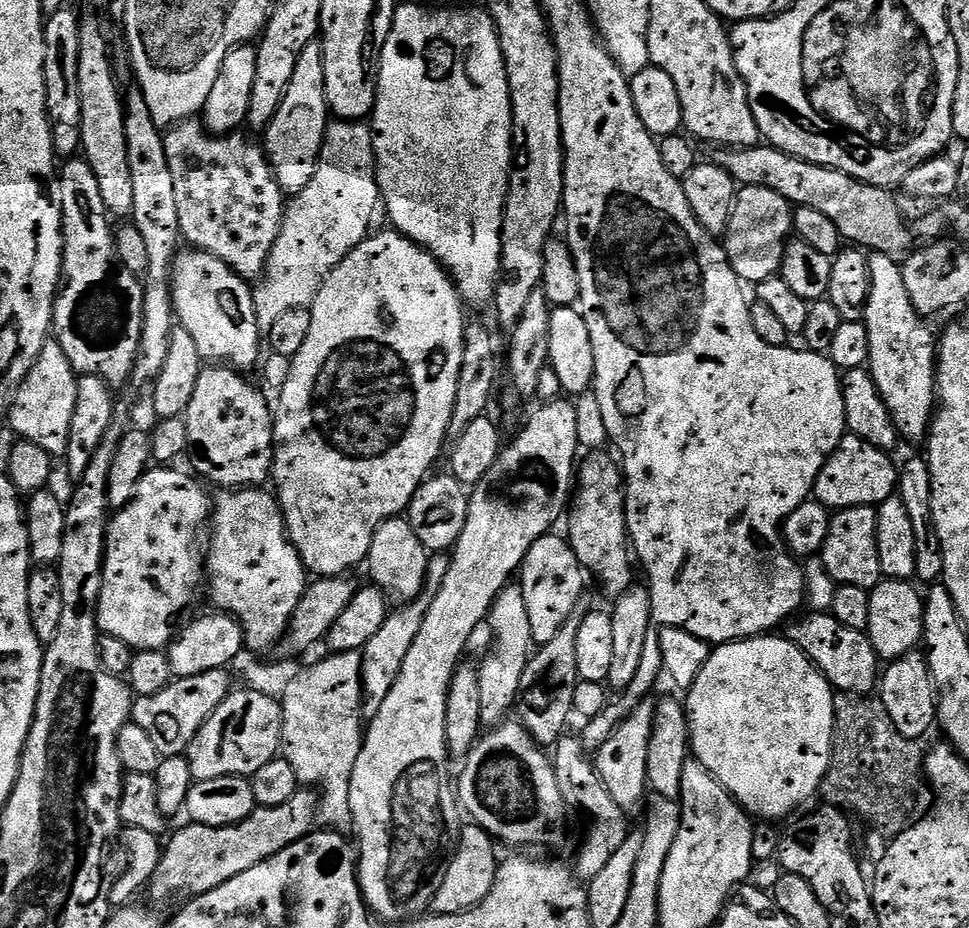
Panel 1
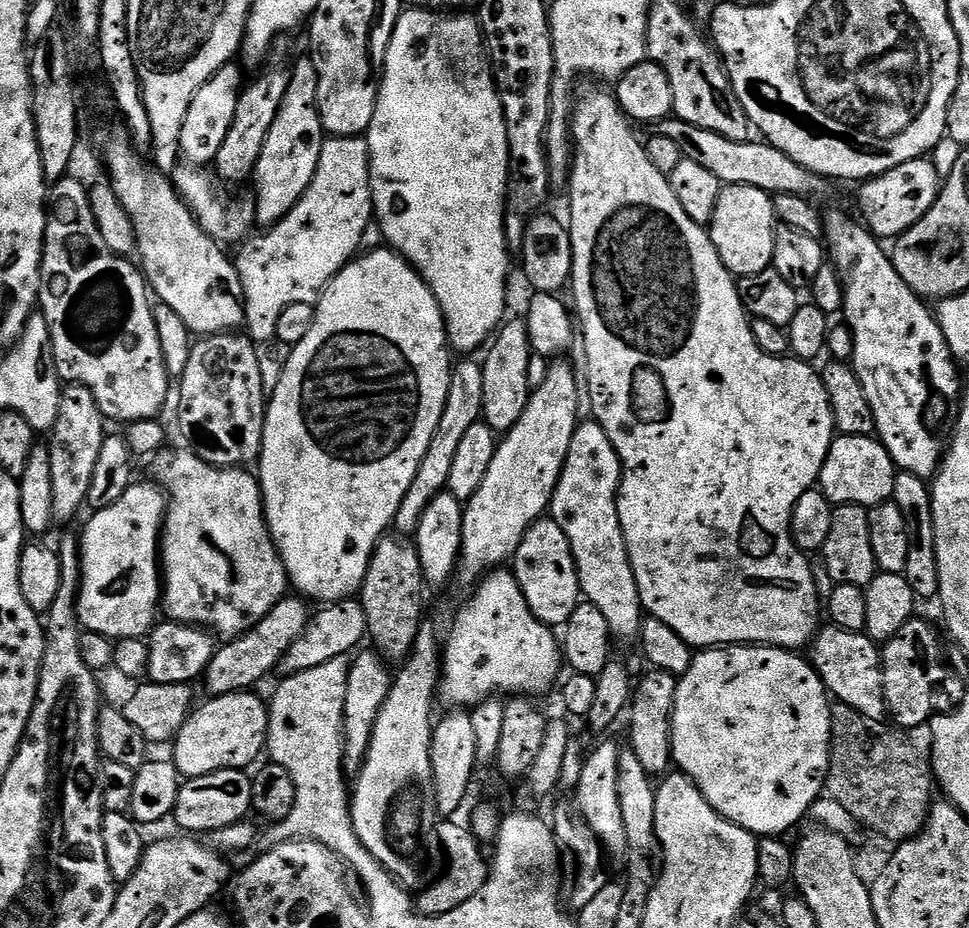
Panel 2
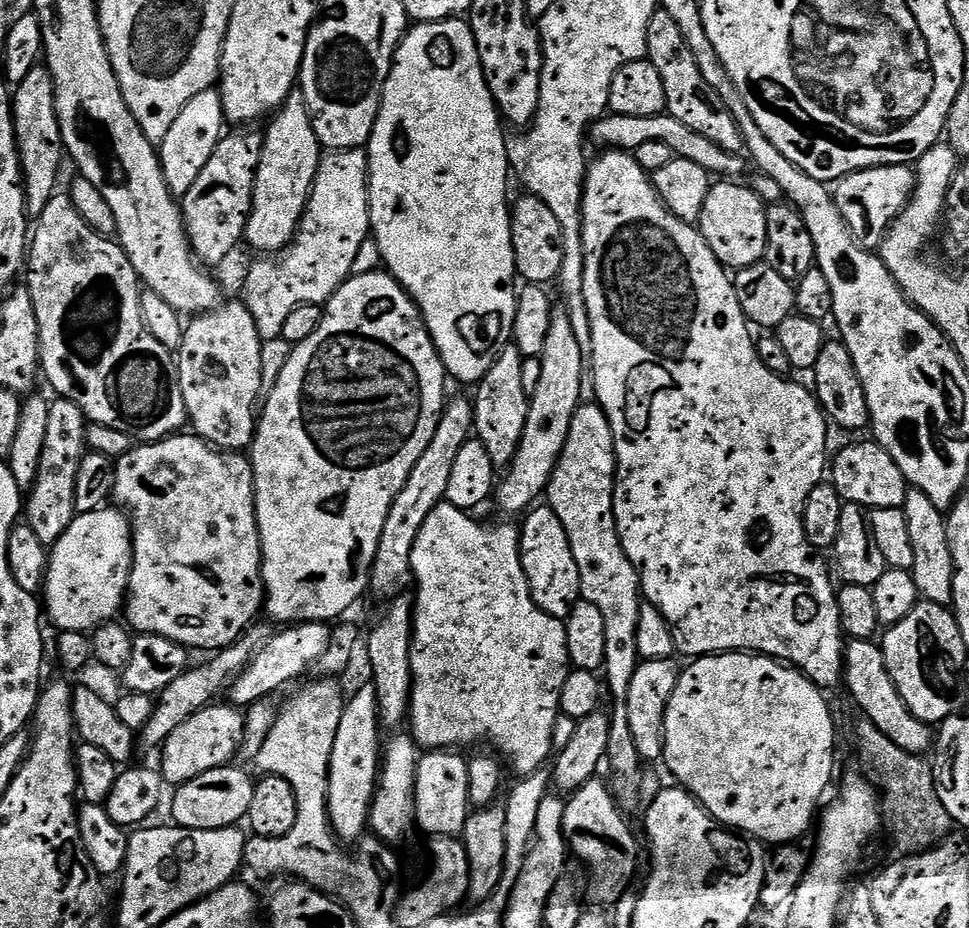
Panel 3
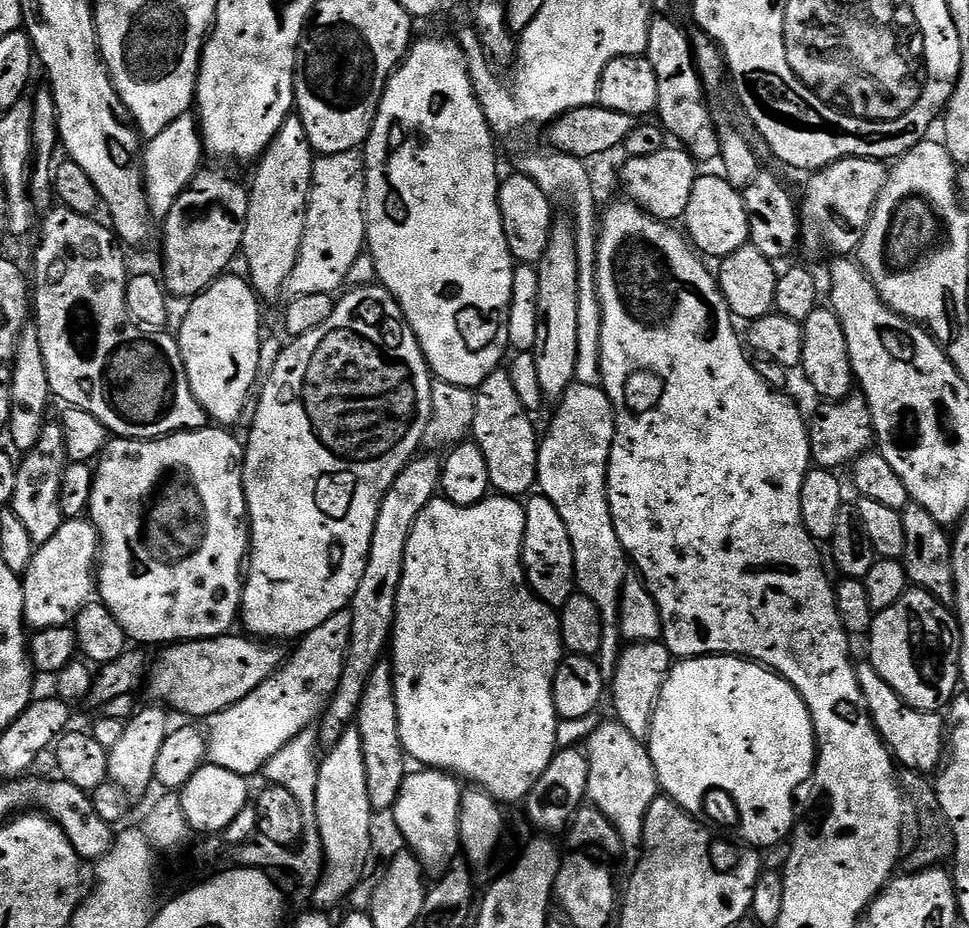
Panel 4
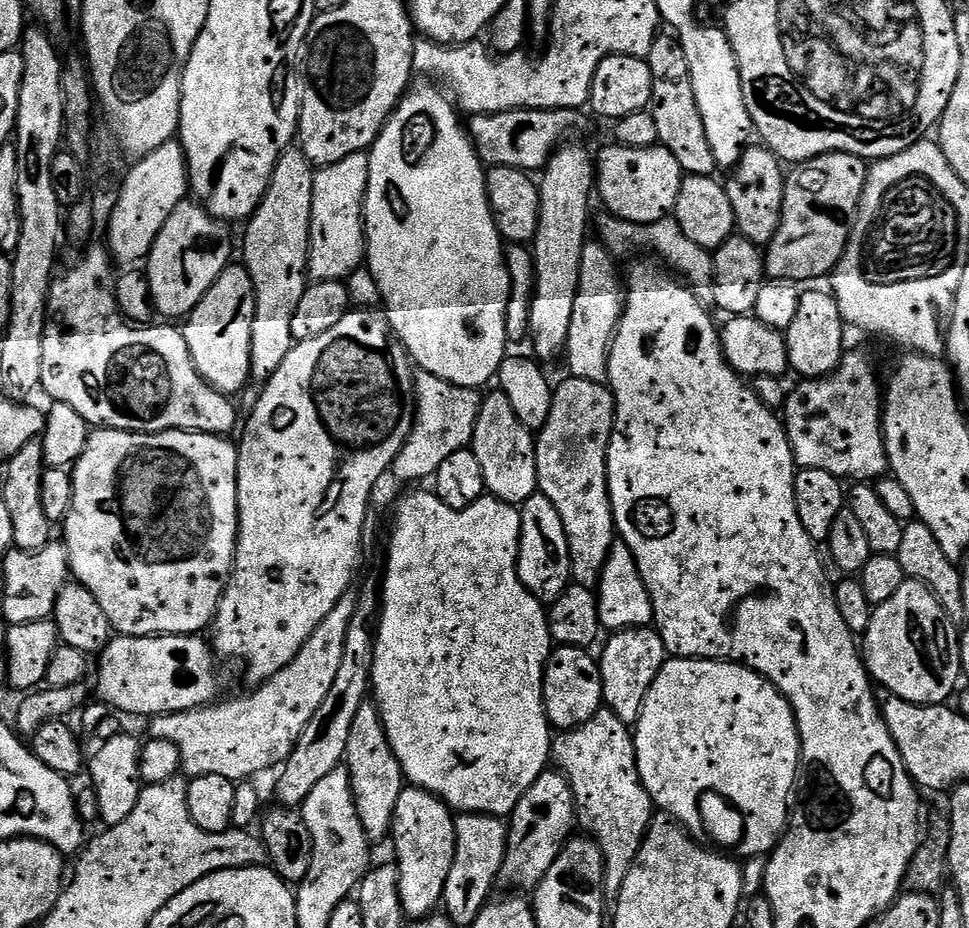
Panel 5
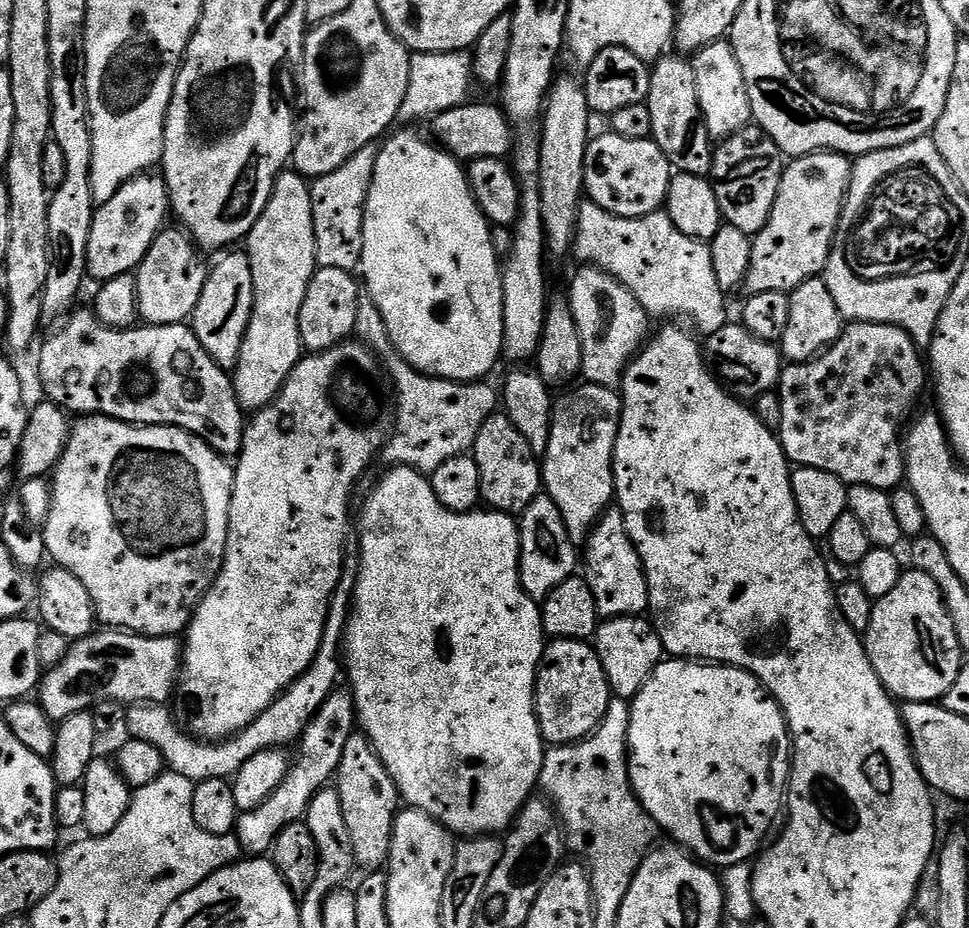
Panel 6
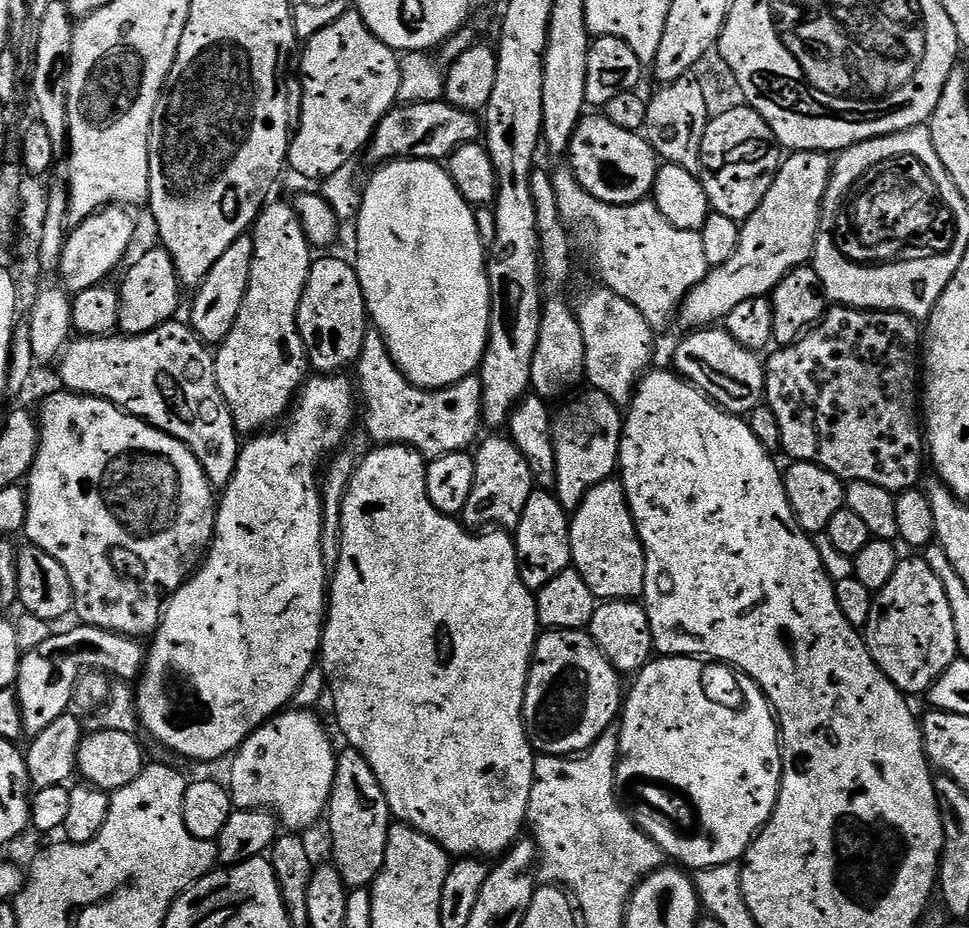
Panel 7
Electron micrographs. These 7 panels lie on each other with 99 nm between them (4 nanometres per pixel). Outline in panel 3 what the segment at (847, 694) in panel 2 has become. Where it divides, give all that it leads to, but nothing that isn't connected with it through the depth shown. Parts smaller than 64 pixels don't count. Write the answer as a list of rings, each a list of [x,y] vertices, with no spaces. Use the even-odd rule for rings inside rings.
[[[849,639],[844,646],[843,687],[848,687],[852,700],[861,708],[863,719],[869,720],[894,746],[902,746],[902,750],[924,754],[933,747],[934,732],[929,725],[924,724],[902,702],[890,674],[886,670],[884,655],[880,644],[872,640]]]

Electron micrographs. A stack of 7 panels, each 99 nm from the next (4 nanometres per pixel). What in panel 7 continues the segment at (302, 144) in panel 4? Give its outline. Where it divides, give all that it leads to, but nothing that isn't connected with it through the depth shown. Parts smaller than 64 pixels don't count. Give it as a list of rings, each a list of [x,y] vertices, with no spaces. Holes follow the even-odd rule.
[[[269,203],[264,211],[256,217],[250,235],[254,242],[254,262],[250,266],[250,286],[246,290],[246,298],[242,302],[240,316],[234,322],[234,330],[230,330],[230,334],[224,339],[223,344],[219,345],[214,352],[218,386],[230,406],[232,417],[236,423],[236,431],[240,434],[245,434],[244,432],[260,434],[271,429],[275,425],[272,424],[275,420],[282,419],[281,421],[283,421],[289,415],[310,372],[308,352],[304,348],[304,339],[301,338],[296,325],[296,311],[312,269],[314,252],[302,230],[302,222],[298,218],[295,207],[291,203]]]

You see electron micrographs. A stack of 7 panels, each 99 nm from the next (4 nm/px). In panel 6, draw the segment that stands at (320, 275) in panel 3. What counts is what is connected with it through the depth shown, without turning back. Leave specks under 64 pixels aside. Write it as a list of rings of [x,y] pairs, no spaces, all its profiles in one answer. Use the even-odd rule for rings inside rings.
[[[376,142],[362,146],[362,150],[342,162],[338,170],[330,170],[330,174],[317,176],[311,181],[316,262],[319,267],[352,272],[359,265],[364,245],[364,207],[380,150],[381,145]]]

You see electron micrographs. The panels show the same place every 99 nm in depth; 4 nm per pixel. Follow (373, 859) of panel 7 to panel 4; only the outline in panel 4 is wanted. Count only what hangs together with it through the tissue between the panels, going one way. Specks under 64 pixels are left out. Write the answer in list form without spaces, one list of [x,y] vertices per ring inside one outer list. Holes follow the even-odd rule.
[[[381,662],[374,666],[362,694],[362,702],[356,710],[355,727],[360,729],[364,757],[366,758],[366,786],[370,790],[370,802],[377,813],[391,813],[402,790],[406,775],[406,753],[398,730],[398,706],[394,694],[392,665]]]

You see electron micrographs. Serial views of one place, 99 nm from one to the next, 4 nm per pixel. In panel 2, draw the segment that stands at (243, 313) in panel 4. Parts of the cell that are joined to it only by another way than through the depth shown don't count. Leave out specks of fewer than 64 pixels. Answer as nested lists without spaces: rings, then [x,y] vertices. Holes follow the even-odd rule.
[[[221,334],[197,339],[190,362],[178,378],[180,432],[189,449],[215,468],[244,468],[260,459],[266,388],[260,373],[257,345],[244,334]]]

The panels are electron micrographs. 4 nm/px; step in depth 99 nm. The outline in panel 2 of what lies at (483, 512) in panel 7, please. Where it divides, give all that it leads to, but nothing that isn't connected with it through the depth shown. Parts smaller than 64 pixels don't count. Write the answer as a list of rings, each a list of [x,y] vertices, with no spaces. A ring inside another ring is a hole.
[[[524,318],[509,319],[500,325],[494,339],[487,345],[482,356],[482,383],[484,387],[483,423],[489,424],[497,434],[509,432],[522,418],[522,410],[526,410],[530,389],[530,358],[533,356],[530,334]]]

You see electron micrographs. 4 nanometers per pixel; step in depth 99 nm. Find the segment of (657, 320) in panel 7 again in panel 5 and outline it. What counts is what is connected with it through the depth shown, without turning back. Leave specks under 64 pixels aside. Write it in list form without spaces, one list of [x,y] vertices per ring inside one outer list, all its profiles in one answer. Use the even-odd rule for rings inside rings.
[[[604,214],[604,217],[597,224],[595,221],[594,228],[595,231],[596,228],[600,231],[600,236],[598,236],[599,243],[603,244],[612,253],[613,257],[628,256],[635,248],[640,248],[644,243],[648,243],[665,260],[663,263],[673,273],[683,277],[693,289],[711,289],[716,283],[714,262],[712,261],[713,253],[709,249],[698,246],[698,242],[690,242],[690,238],[686,238],[686,234],[682,234],[682,226],[678,226],[675,218],[643,225],[631,224],[625,220],[619,220],[618,217],[611,214]]]

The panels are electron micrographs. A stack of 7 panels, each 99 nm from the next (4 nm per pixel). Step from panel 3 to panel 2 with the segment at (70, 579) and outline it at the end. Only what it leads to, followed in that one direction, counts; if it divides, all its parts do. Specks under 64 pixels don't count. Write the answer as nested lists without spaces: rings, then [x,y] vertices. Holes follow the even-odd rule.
[[[134,482],[126,490],[126,494],[122,494],[122,498],[118,498],[118,502],[114,502],[114,506],[97,508],[91,513],[92,517],[89,518],[88,525],[84,528],[84,534],[80,534],[78,538],[80,546],[80,594],[76,597],[76,613],[80,619],[80,626],[83,631],[97,632],[107,636],[113,642],[138,640],[147,637],[151,633],[158,620],[156,612],[158,616],[162,608],[162,560],[158,553],[162,548],[164,513],[168,510],[168,501],[167,495],[155,483],[140,484],[140,482]]]

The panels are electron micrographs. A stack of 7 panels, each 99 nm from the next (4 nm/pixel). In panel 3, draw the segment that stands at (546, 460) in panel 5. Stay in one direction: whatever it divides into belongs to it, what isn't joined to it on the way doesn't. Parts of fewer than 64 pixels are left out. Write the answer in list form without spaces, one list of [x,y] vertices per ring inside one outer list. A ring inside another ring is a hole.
[[[581,403],[570,422],[570,434],[566,434],[556,468],[548,480],[546,504],[554,510],[554,514],[558,514],[558,522],[566,526],[566,538],[570,538],[574,562],[578,562],[581,597],[598,606],[598,611],[606,621],[606,658],[602,676],[606,681],[607,695],[608,692],[612,695],[606,768],[622,784],[620,792],[618,788],[619,797],[628,800],[636,792],[636,782],[642,767],[638,746],[634,746],[634,733],[630,731],[630,718],[626,718],[630,681],[642,659],[638,654],[638,610],[642,603],[642,593],[640,575],[636,573],[630,558],[626,558],[626,550],[616,529],[615,489],[616,447],[610,422],[599,404]]]

